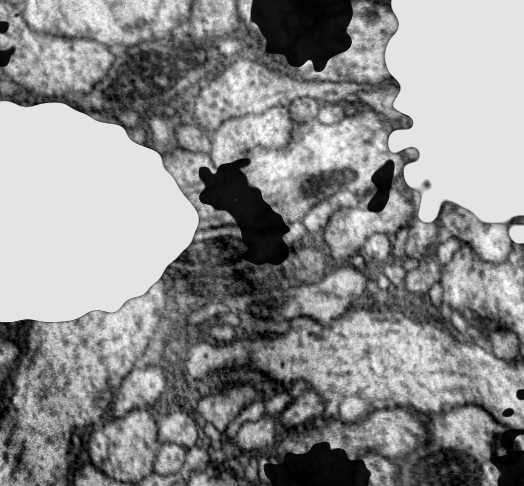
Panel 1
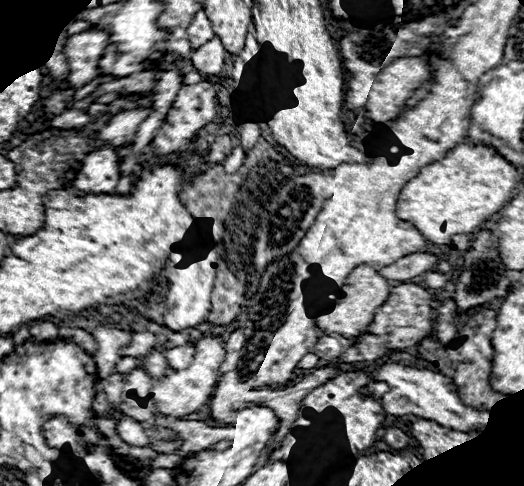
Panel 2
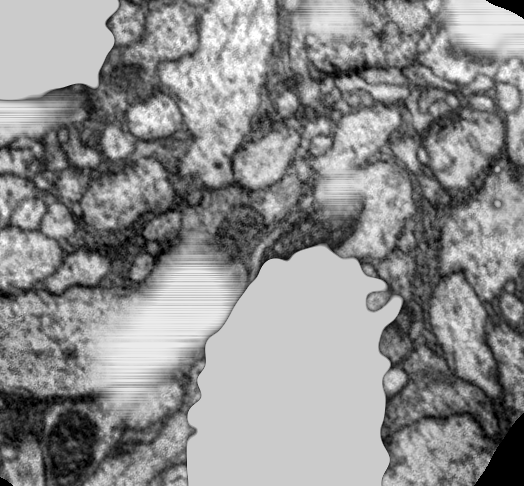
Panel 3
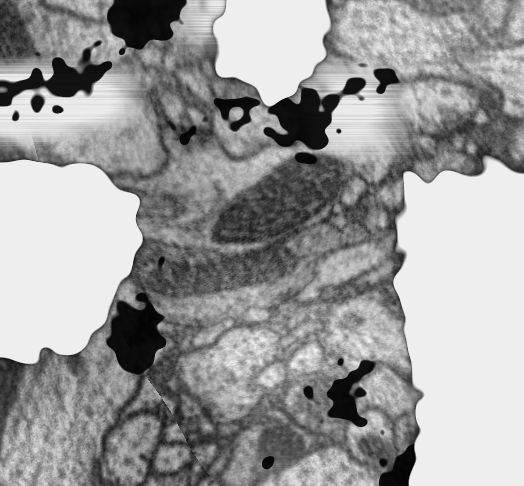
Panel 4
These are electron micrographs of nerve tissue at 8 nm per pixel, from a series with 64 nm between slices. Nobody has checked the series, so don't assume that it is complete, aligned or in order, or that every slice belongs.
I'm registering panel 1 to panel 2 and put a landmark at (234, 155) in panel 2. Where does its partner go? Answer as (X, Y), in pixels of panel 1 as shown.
(217, 319)

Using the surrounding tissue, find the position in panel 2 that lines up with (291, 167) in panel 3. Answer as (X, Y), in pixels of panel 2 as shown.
(204, 326)

